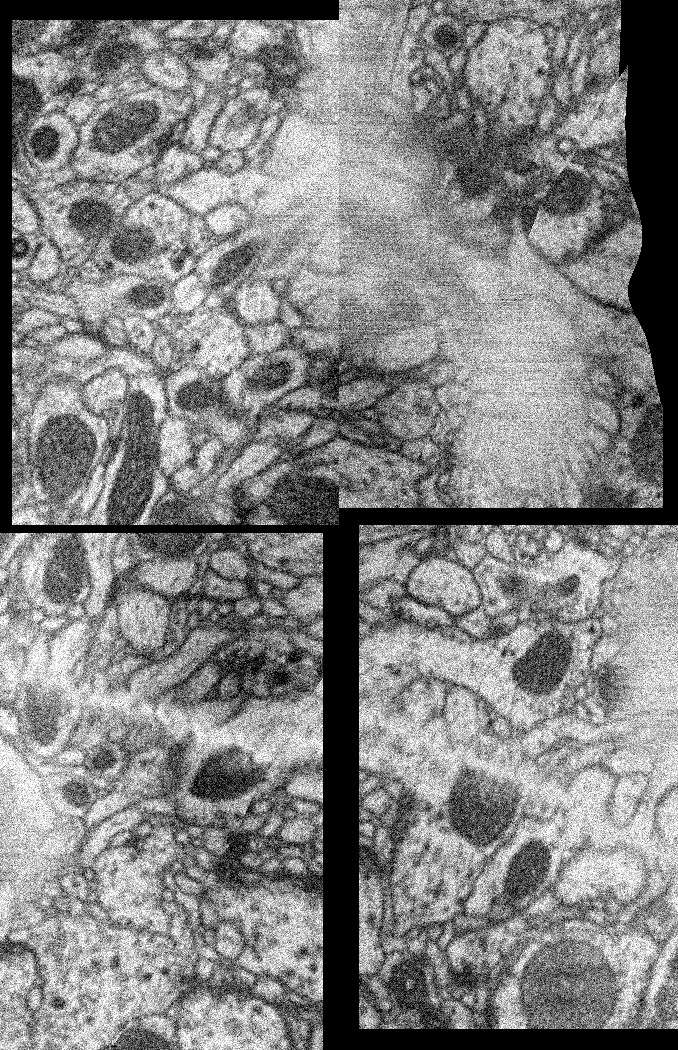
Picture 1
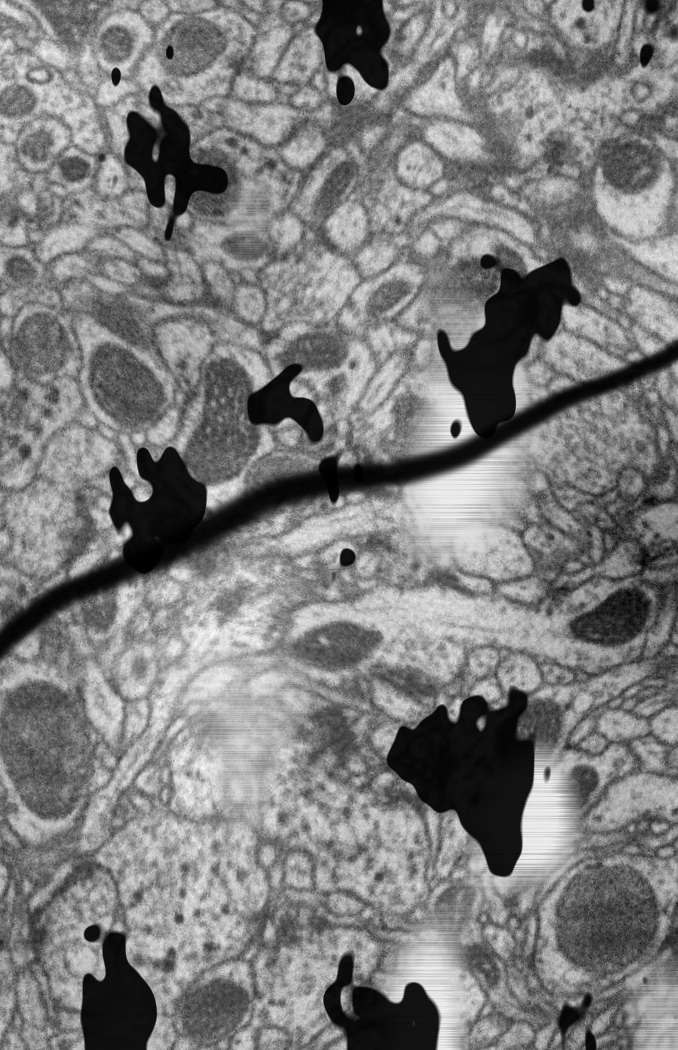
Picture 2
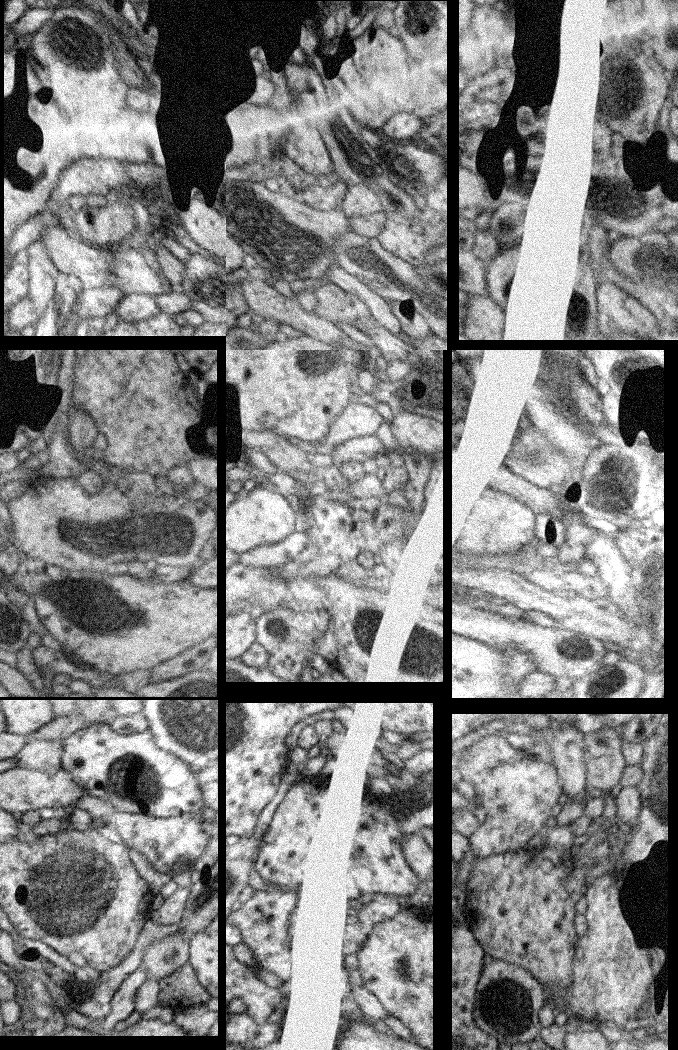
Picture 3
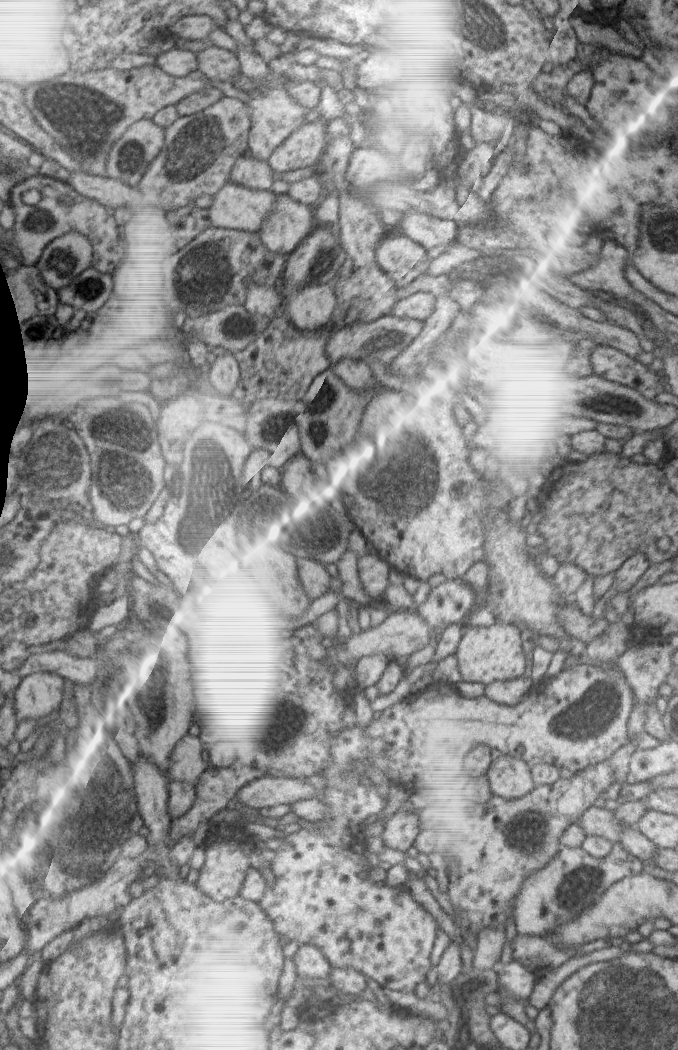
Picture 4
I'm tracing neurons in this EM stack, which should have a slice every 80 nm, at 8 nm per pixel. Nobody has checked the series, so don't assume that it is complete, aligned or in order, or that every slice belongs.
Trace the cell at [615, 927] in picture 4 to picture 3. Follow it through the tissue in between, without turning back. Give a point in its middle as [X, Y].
[18, 790]

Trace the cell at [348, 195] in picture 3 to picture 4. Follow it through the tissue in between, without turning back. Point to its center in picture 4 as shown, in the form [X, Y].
[312, 307]

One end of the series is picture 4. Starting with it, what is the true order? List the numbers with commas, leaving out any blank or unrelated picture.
4, 2, 1, 3

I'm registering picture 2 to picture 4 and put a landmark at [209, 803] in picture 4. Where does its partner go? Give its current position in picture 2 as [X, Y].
[169, 708]

